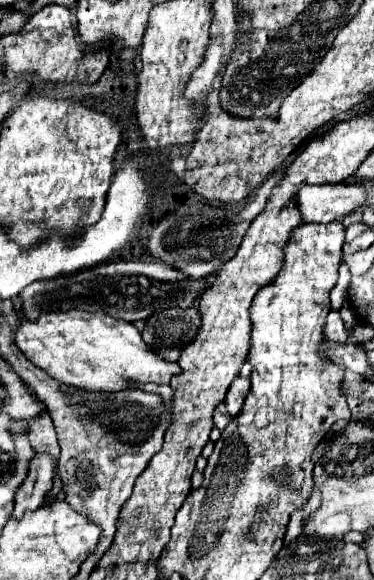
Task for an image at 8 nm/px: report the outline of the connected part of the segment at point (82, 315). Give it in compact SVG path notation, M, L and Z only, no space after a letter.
M48 311L38 321L26 321L22 317L16 345L28 361L52 379L84 391L118 393L132 389L134 383L170 383L170 377L180 373L180 365L158 357L132 323L108 317L104 311Z

